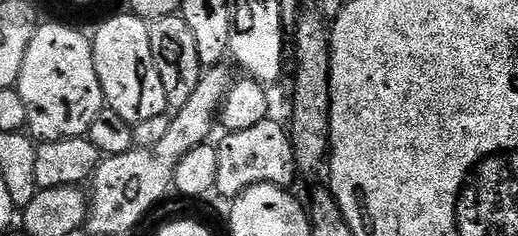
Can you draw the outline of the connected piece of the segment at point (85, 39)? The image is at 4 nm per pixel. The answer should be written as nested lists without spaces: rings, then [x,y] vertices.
[[[43,22],[32,37],[32,45],[28,45],[28,53],[24,53],[24,65],[20,69],[17,91],[24,101],[24,109],[28,109],[25,130],[35,140],[47,143],[61,139],[81,139],[86,136],[96,113],[104,106],[100,77],[96,77],[94,64],[94,44],[91,36],[66,23]]]

